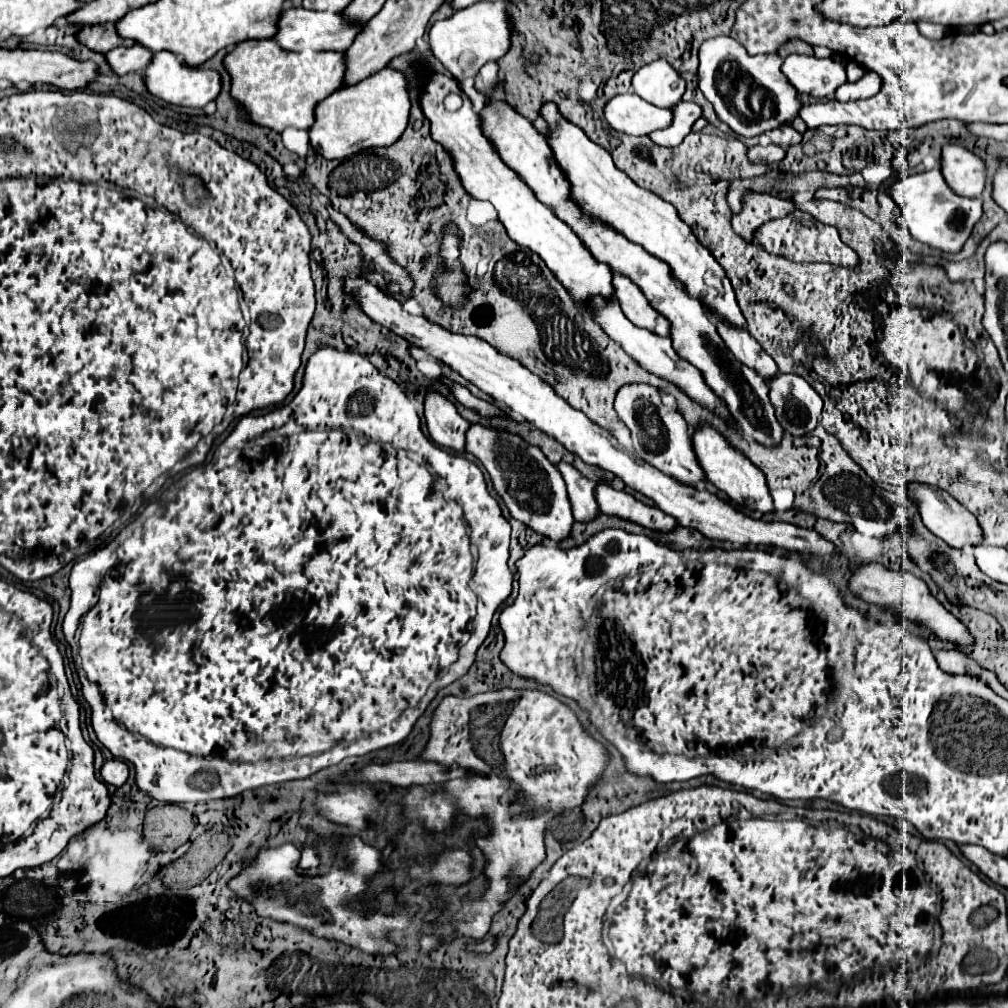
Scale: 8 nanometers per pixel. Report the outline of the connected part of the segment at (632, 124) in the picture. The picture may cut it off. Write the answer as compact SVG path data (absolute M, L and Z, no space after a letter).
M636 93L612 97L604 107L604 115L612 129L626 135L650 135L652 131L670 127L674 119L672 109L650 105Z

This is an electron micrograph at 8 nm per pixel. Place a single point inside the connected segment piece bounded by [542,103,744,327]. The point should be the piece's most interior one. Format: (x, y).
(605, 192)

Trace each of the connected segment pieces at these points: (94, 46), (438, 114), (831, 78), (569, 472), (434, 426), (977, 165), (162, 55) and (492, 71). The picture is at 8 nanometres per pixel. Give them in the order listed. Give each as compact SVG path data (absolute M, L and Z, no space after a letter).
M102 23L102 25L86 25L78 33L78 41L84 43L88 49L98 51L98 53L108 53L114 47L132 47L136 41L118 37L116 25L114 23Z
M432 73L428 85L424 87L422 93L422 109L424 115L430 119L430 131L432 139L444 145L452 157L456 171L462 179L464 189L474 197L482 201L490 201L494 209L498 211L500 221L504 223L510 239L518 243L520 247L528 247L530 251L538 253L542 261L552 269L552 273L558 277L558 281L572 291L574 299L578 305L584 307L584 303L592 295L602 295L602 297L612 297L614 287L612 287L612 271L608 265L602 265L600 261L594 261L592 253L582 245L582 241L576 237L576 233L560 221L550 207L542 205L536 197L534 191L514 173L498 155L494 149L492 141L482 133L482 119L480 113L474 111L472 101L462 93L464 105L450 113L444 109L444 97L448 93L462 93L458 83L452 77L446 77L442 73Z
M788 55L784 59L782 73L798 93L818 99L832 95L842 83L846 83L846 65L834 59Z
M558 463L556 467L566 481L566 491L568 491L568 497L570 497L574 519L584 521L584 523L594 519L594 515L598 515L598 505L594 501L594 481L586 479L570 463Z
M428 391L424 395L424 417L434 443L464 451L464 437L470 423L458 413L452 401L442 397L438 391Z
M944 145L940 169L954 193L964 197L980 197L986 171L978 155L960 145Z
M160 51L154 55L152 63L144 69L146 85L148 91L172 105L182 105L182 107L204 107L206 103L214 101L220 93L222 79L220 73L214 69L202 69L202 67L190 67L182 63L174 53L170 51Z
M488 61L476 79L476 91L484 97L484 103L494 99L496 89L500 87L500 77L498 77L498 63L496 61Z

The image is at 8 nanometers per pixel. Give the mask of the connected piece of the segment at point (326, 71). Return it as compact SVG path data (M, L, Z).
M252 39L242 41L236 45L232 53L226 55L224 65L228 73L232 75L232 97L240 101L246 111L252 115L252 121L268 127L272 131L282 133L286 127L296 129L310 129L314 125L314 109L316 105L330 93L342 89L344 73L346 73L346 53L338 51L314 51L314 53L296 53L296 51L284 51L274 39Z

